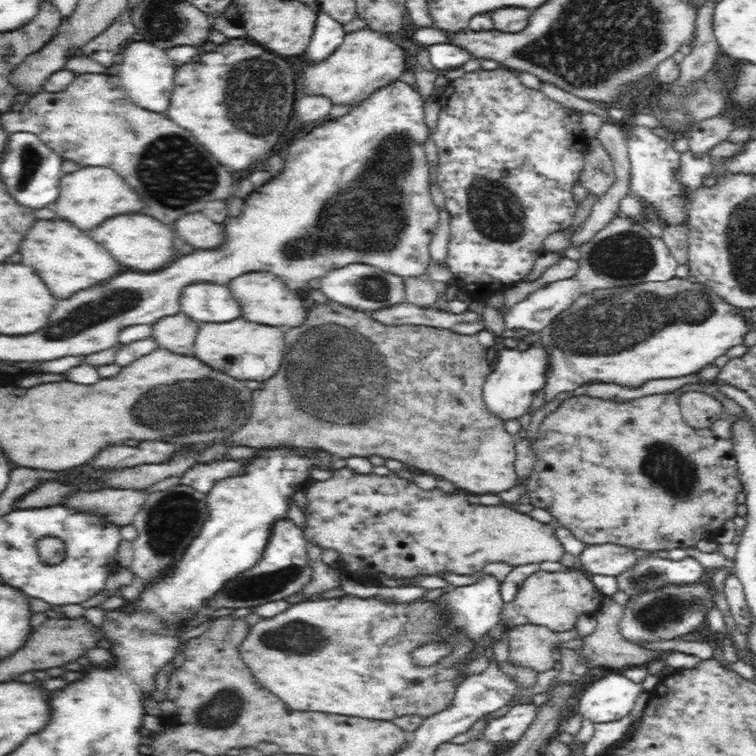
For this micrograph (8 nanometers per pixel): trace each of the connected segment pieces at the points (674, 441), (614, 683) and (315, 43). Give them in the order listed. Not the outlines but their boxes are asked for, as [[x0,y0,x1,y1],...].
[[527,388,742,552],[576,671,640,724],[306,6,346,60]]

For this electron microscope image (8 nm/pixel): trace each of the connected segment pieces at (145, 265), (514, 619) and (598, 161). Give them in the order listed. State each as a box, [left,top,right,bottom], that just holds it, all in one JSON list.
[[86,212,176,270],[500,569,603,631],[580,139,615,196]]

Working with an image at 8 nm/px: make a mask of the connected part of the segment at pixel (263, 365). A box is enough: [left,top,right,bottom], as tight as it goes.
[191,318,285,382]

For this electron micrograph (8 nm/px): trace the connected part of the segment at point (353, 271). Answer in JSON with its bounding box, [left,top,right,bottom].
[319,264,408,313]

